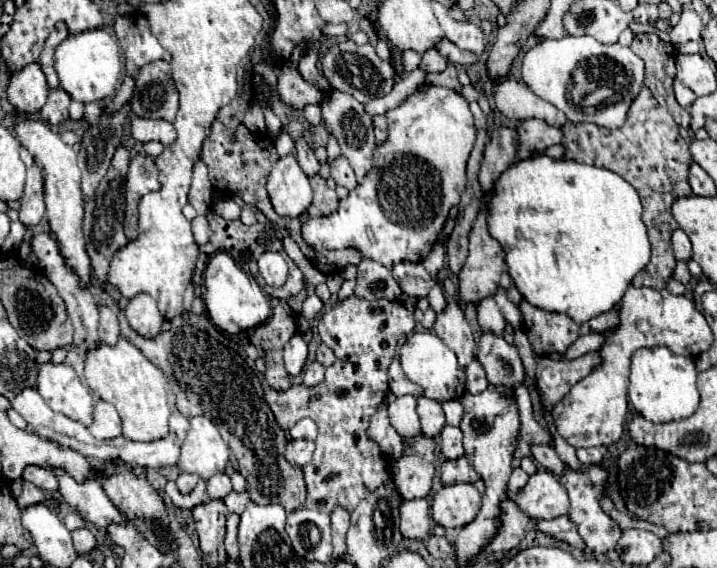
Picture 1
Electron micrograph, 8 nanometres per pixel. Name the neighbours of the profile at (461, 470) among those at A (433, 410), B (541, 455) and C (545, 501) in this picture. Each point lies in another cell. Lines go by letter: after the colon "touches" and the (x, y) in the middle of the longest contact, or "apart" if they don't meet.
A: apart
B: apart
C: apart

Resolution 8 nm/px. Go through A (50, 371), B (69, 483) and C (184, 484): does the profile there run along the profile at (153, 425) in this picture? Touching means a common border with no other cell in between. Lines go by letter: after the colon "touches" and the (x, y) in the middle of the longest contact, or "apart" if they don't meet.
A: touches (90, 390)
B: apart
C: apart

